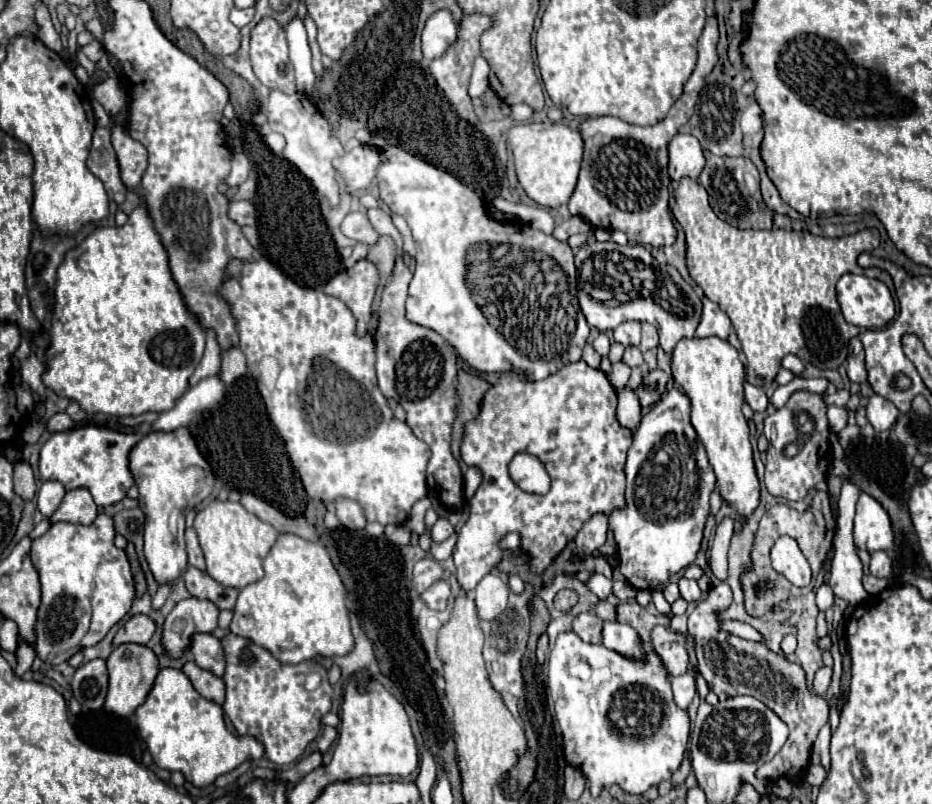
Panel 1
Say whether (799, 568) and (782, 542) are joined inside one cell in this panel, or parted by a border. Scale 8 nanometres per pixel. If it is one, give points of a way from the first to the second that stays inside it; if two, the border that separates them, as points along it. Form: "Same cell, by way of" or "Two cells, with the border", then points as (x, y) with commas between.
Same cell, by way of (786, 557)

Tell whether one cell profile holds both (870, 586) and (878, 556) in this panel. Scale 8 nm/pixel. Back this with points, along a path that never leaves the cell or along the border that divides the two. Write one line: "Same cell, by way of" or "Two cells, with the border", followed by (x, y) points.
Two cells, with the border (871, 574), (878, 578), (885, 578), (891, 580)

